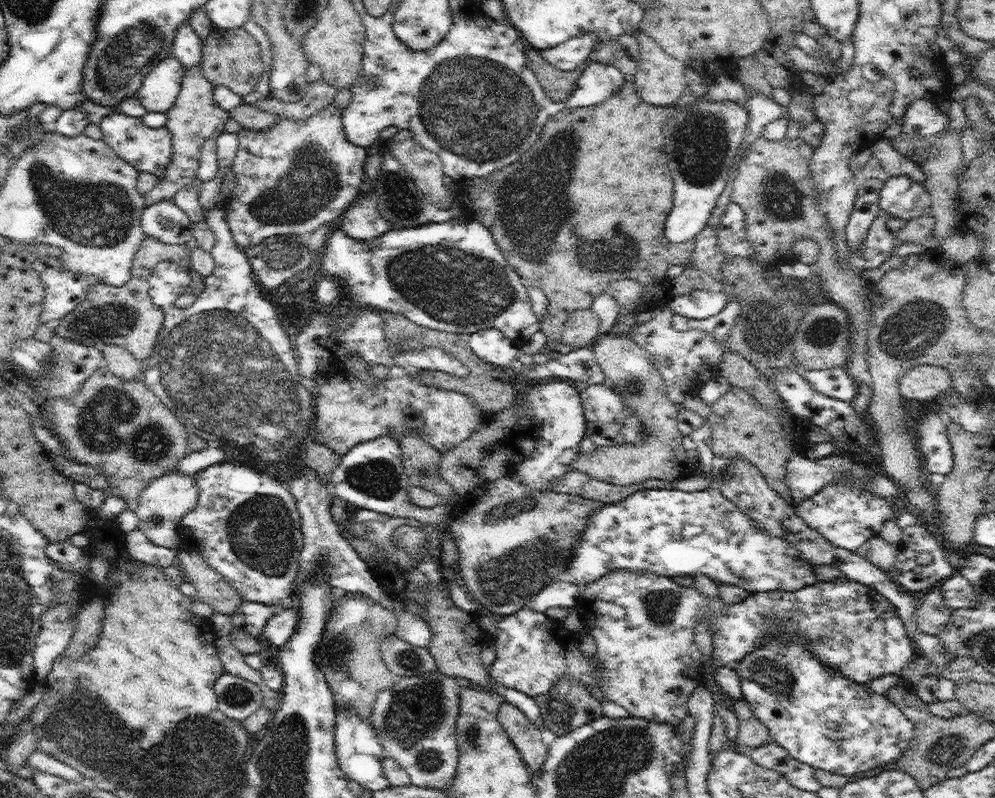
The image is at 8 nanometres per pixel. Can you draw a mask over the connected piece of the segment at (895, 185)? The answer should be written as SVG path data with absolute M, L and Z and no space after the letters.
M905 174L898 176L890 176L890 178L883 183L879 194L879 205L881 213L888 213L891 217L902 218L907 222L910 219L930 213L931 210L931 196L926 186L920 184L918 180L912 179Z

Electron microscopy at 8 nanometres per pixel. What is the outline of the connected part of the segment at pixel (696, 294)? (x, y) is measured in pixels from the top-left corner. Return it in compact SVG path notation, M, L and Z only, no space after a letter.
M700 287L692 293L674 296L668 306L672 312L680 313L686 318L705 319L722 312L728 299L728 294L724 291L706 291Z

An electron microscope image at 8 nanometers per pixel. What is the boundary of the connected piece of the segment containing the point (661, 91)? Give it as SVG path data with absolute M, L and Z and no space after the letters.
M639 31L636 36L640 44L639 65L633 80L637 93L644 102L656 104L656 106L674 106L687 87L685 72L687 66L681 60L666 54L648 34Z

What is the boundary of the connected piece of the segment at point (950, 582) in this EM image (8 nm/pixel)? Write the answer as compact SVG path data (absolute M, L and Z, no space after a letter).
M958 571L940 583L944 602L952 609L976 608L979 592Z

